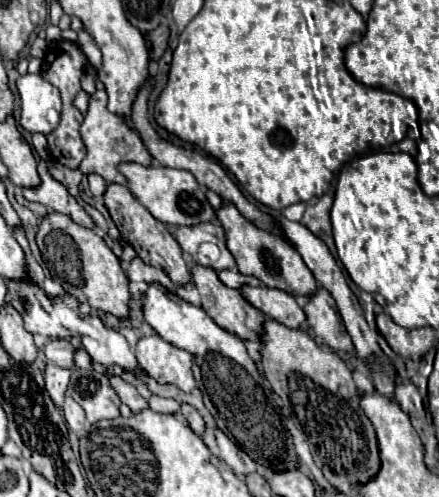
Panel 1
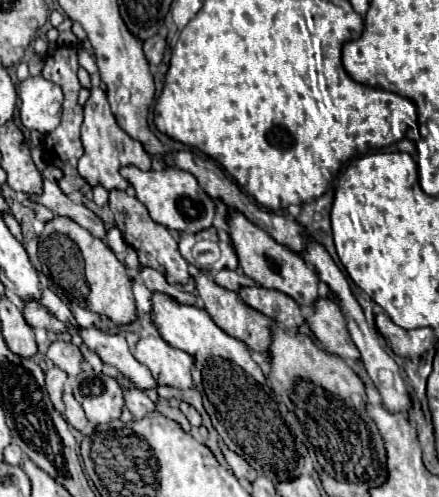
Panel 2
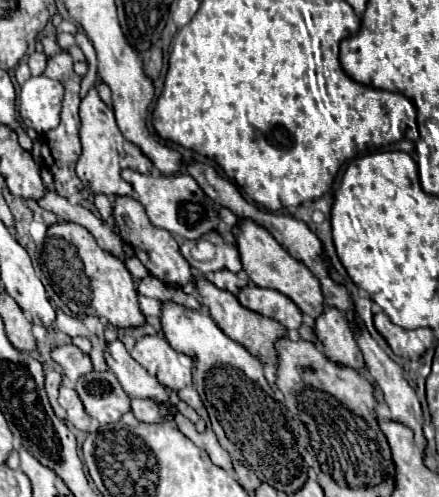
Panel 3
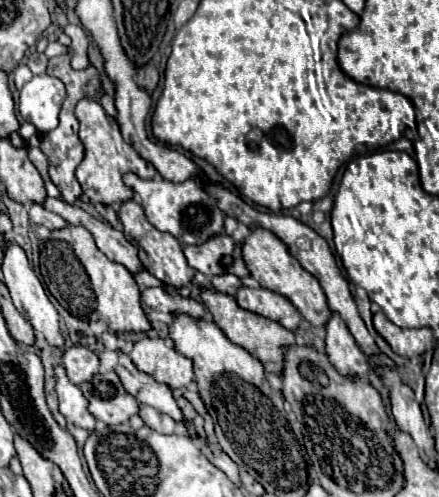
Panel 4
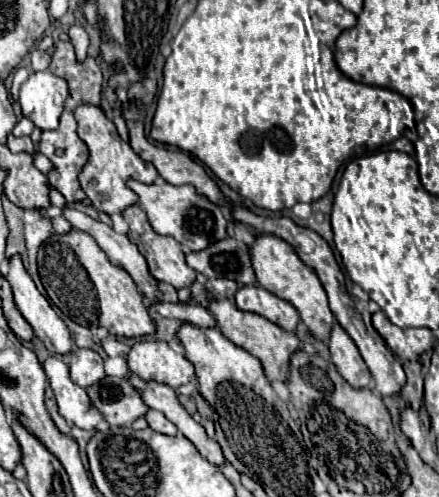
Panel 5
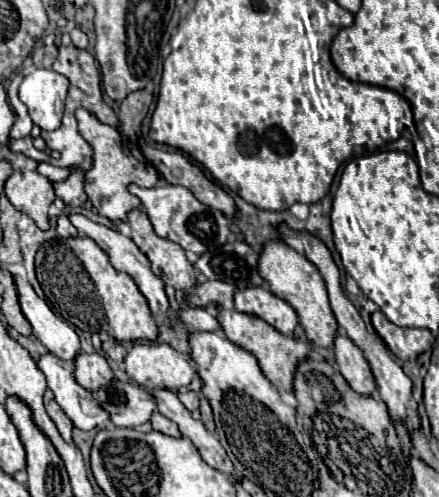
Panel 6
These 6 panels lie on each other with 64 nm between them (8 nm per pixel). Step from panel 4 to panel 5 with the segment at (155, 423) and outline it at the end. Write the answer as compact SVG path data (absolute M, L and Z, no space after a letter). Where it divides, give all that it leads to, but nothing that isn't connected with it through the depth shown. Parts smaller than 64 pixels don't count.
M150 410L146 414L146 420L148 420L148 426L160 434L168 434L168 436L176 436L178 434L178 428L158 410Z

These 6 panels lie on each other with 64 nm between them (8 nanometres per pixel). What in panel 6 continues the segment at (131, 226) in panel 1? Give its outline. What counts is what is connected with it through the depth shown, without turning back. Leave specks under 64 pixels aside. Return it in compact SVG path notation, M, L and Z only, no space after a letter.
M134 210L134 244L148 256L152 272L168 286L188 290L196 284L196 270L184 250L178 244L160 238L142 210Z

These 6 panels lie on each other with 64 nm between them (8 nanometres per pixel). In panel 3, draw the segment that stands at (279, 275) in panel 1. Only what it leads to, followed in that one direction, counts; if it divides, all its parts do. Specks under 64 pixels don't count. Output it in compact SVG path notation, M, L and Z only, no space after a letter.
M242 220L240 222L240 234L238 234L238 250L240 250L244 272L250 276L250 280L254 284L258 284L262 288L272 288L272 290L282 292L284 296L288 296L302 310L302 314L306 314L314 320L318 316L322 316L322 312L326 310L326 304L324 304L324 296L322 296L318 278L302 262L294 260L274 240L274 236L266 228L262 228L260 224L256 224L252 220Z

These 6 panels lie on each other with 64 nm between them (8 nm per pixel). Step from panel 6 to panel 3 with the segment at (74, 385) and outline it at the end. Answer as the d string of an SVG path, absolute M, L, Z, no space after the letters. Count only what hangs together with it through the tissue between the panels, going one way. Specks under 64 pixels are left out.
M66 384L60 386L60 396L58 396L60 406L66 410L66 422L76 426L78 430L88 430L92 424L92 418L86 414L84 404L78 396L78 392Z

